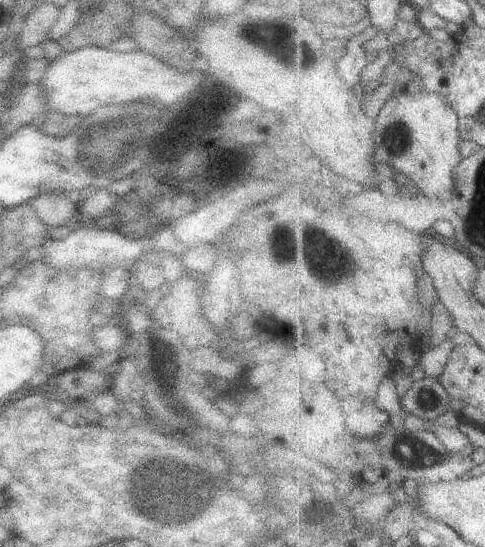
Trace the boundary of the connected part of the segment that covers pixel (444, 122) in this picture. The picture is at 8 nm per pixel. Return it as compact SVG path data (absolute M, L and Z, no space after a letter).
M420 89L418 94L411 91L396 91L393 98L381 109L378 118L378 151L376 157L382 163L388 163L396 171L405 173L411 178L415 191L426 197L446 200L451 198L457 189L457 170L463 163L461 121L458 112L449 106L443 95Z

